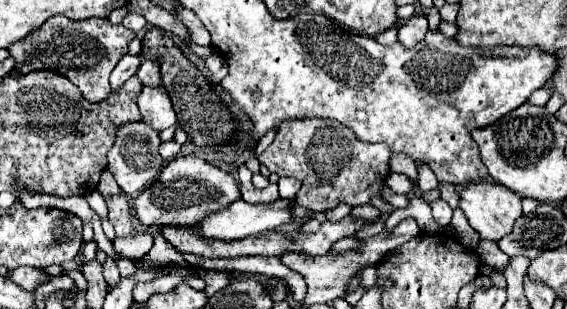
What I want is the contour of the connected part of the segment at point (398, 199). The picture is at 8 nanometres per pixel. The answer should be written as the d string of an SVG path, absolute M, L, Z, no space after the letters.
M385 185L386 188L383 188L382 190L382 198L387 201L388 203L391 203L394 205L398 205L398 203L401 203L401 205L408 205L409 199L406 195L398 195L392 192L392 190L389 188L388 185Z

